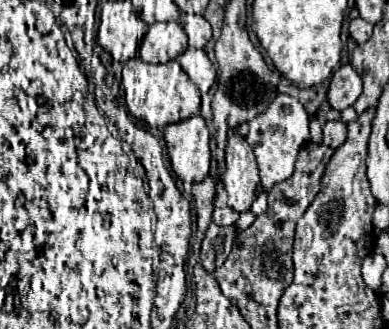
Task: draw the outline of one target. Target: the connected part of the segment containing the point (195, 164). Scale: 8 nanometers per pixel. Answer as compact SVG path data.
M200 115L172 123L164 131L172 171L184 183L200 183L210 173L210 131Z

